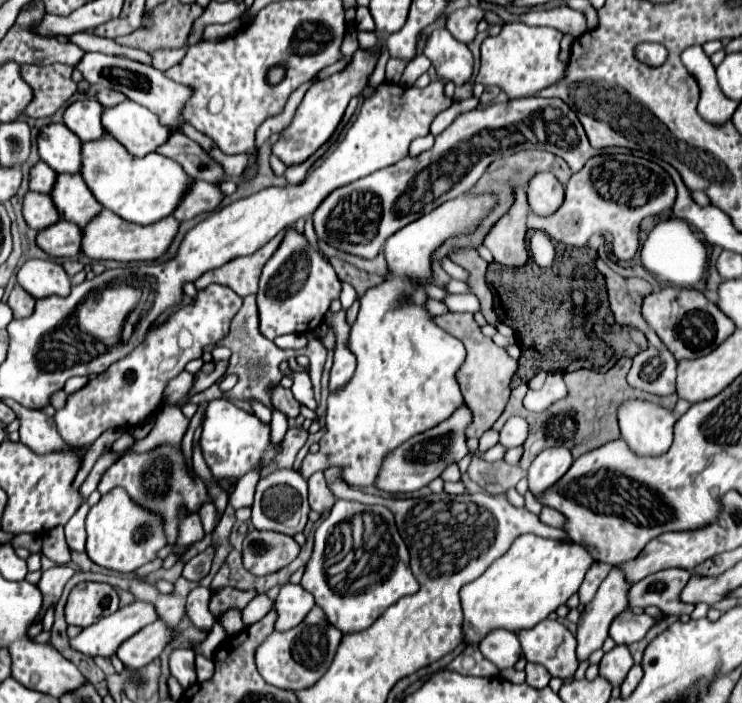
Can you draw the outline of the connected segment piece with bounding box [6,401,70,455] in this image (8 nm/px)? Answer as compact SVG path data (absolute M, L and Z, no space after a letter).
M6 401L14 413L20 417L20 441L28 445L34 453L54 453L54 451L68 451L70 447L62 441L62 437L56 431L56 425L52 417L44 415L36 409L24 409L22 405L16 405L16 401Z

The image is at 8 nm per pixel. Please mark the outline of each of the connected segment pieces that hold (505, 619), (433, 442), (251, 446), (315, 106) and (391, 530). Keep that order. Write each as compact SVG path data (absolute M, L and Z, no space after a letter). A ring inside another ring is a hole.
M520 535L512 543L512 547L500 559L496 559L478 579L466 583L460 589L464 613L462 641L466 643L462 657L474 657L476 677L498 675L496 667L478 651L478 643L490 629L504 627L508 631L520 631L534 627L560 605L564 605L572 593L578 591L590 565L592 557L582 545L576 545L572 541L552 541L538 535Z
M462 405L450 418L436 425L434 429L428 429L412 437L412 441L406 441L404 445L400 445L400 449L394 449L392 453L388 453L384 461L384 469L380 471L380 477L376 481L376 487L388 493L408 493L408 491L418 491L426 487L430 481L440 477L448 465L458 463L468 453L466 427L471 421L470 409Z
M226 399L208 403L206 419L202 425L200 447L202 447L202 455L214 477L236 479L236 481L242 479L248 471L256 467L260 469L268 467L282 451L282 445L272 443L270 439L270 423L260 421L254 413L248 413Z
M358 47L354 51L354 55L350 57L350 63L340 73L334 73L320 83L314 83L306 91L300 107L296 109L296 115L294 115L292 123L282 131L282 137L272 145L272 153L276 157L280 157L286 165L298 165L300 161L306 161L320 145L324 145L330 139L330 135L336 131L350 99L358 97L362 93L362 89L366 87L372 71L376 67L376 61L378 61L380 53L382 51L372 51L372 49Z
M336 501L334 509L314 533L314 553L306 565L300 585L310 591L342 633L368 629L392 603L418 591L408 565L408 549L396 529L394 515L384 505L364 505L360 501ZM354 527L362 527L360 545L354 547Z

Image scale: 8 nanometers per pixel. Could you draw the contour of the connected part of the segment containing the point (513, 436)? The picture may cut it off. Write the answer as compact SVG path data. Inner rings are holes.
M510 417L504 425L504 429L500 431L500 443L504 447L518 447L518 445L524 445L528 435L530 435L530 431L528 431L526 419Z

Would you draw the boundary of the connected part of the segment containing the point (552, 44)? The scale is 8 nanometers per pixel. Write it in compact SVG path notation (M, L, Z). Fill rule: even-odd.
M508 23L500 35L486 37L482 43L480 71L476 83L484 87L500 87L510 99L532 97L542 89L560 83L566 77L566 63L560 61L562 33L554 27L528 27L524 23Z

